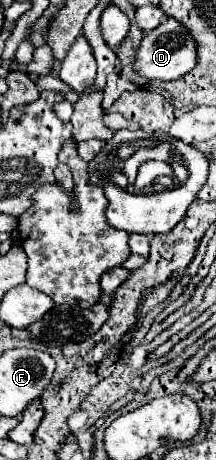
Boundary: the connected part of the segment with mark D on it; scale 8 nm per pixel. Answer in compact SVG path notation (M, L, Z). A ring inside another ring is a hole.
M168 18L140 40L132 68L134 72L138 72L148 80L172 82L188 74L194 64L196 64L196 44L192 42L192 36L188 34L188 30L184 30L184 26L180 26L180 22L176 22L174 18Z

